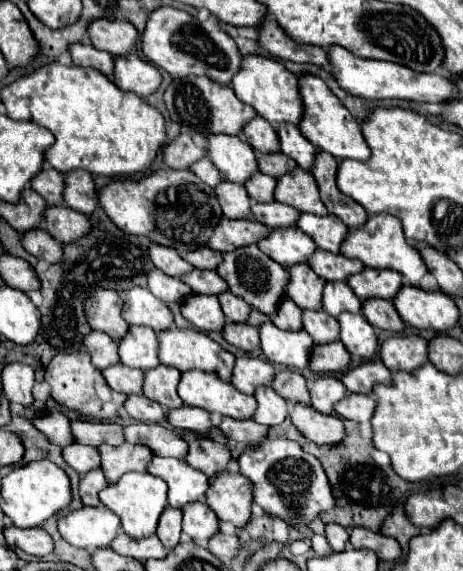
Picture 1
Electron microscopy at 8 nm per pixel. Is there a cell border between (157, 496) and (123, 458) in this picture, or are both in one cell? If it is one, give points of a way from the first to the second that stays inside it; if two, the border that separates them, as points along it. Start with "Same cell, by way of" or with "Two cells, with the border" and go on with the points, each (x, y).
Two cells, with the border (108, 484), (115, 484), (123, 475), (126, 475), (130, 472), (146, 472)

